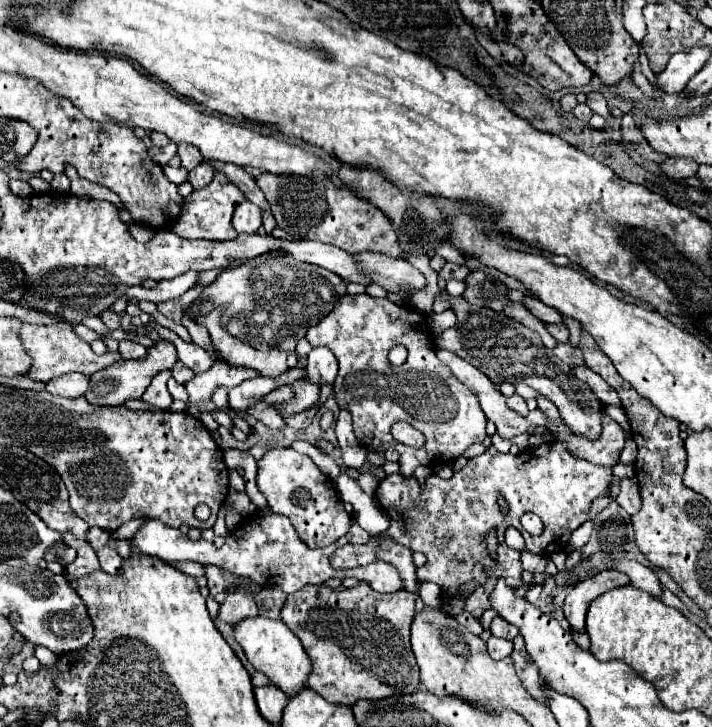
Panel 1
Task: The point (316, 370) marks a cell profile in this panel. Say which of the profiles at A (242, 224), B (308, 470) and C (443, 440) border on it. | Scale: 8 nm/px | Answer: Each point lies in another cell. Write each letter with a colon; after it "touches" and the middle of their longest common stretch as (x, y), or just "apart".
A: apart
B: apart
C: touches (334, 356)

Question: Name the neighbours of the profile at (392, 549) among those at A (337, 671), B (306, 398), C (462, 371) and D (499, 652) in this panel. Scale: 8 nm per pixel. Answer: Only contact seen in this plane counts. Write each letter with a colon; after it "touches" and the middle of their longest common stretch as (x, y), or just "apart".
A: touches (409, 590)
B: apart
C: apart
D: apart

